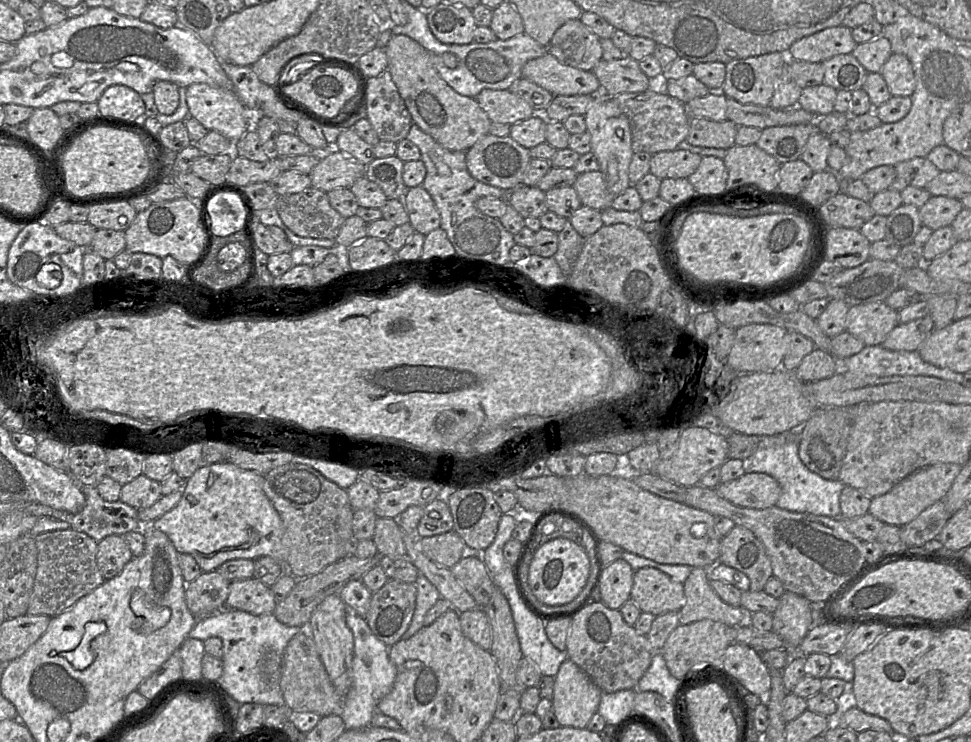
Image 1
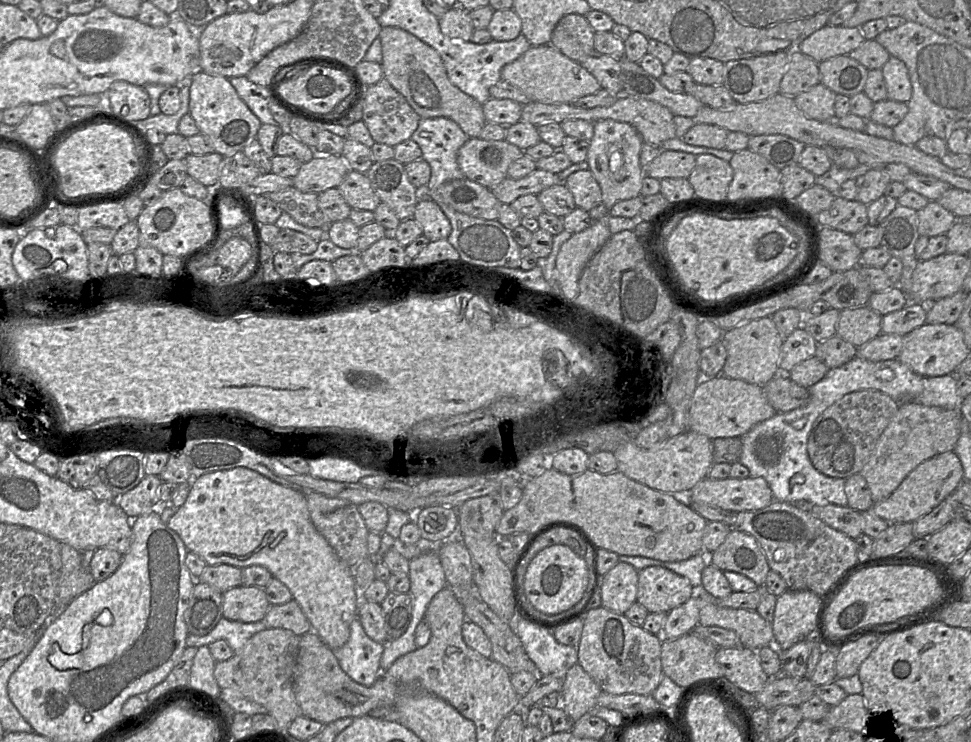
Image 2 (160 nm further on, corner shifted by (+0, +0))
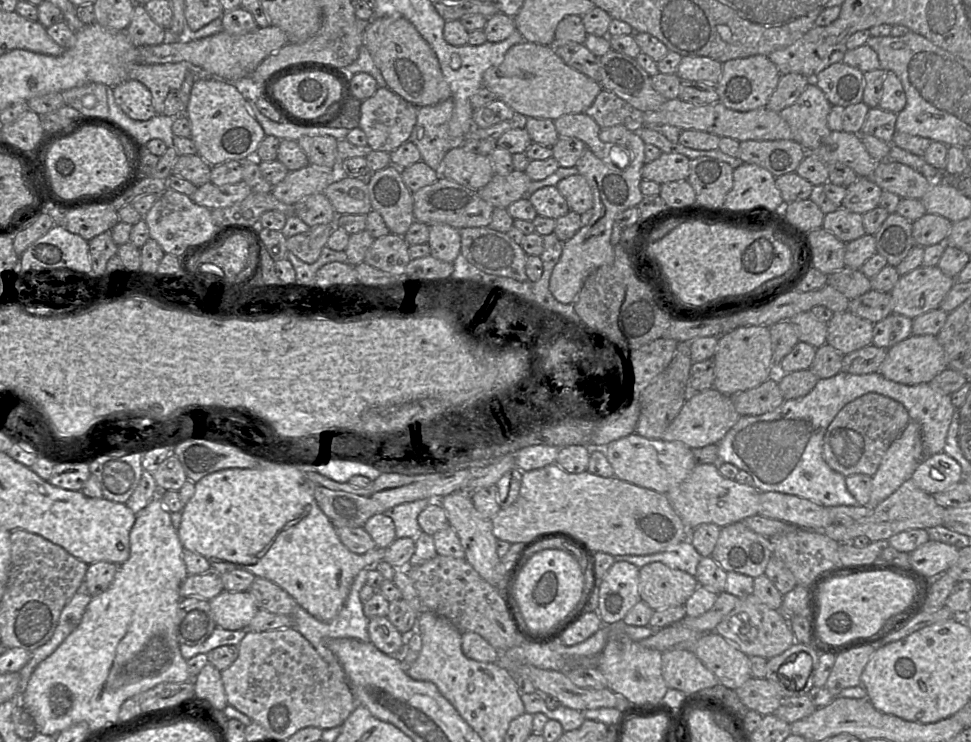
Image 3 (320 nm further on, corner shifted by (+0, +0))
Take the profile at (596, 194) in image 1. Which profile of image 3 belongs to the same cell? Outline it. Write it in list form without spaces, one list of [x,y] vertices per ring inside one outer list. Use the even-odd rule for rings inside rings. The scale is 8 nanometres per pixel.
[[[579,174],[561,179],[556,188],[565,198],[570,211],[579,215],[593,207],[593,194],[588,182]]]

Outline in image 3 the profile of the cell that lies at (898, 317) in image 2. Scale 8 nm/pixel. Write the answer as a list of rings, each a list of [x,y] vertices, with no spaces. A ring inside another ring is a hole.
[[[891,313],[874,323],[872,344],[889,349],[912,335],[912,320],[906,316]]]

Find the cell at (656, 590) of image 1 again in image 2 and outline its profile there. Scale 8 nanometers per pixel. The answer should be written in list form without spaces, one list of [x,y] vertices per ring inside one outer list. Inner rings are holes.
[[[660,566],[638,572],[637,602],[649,613],[669,613],[694,595],[688,578]]]

